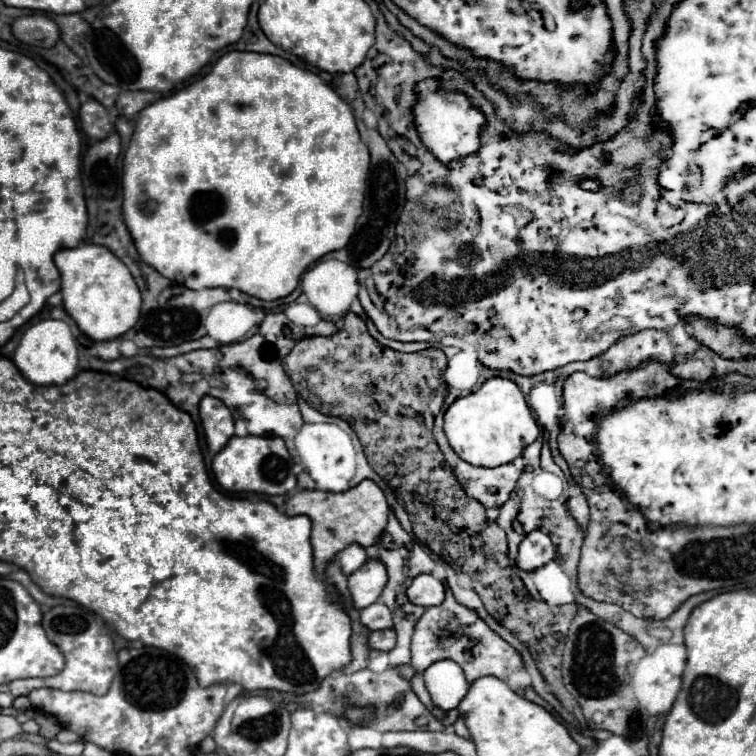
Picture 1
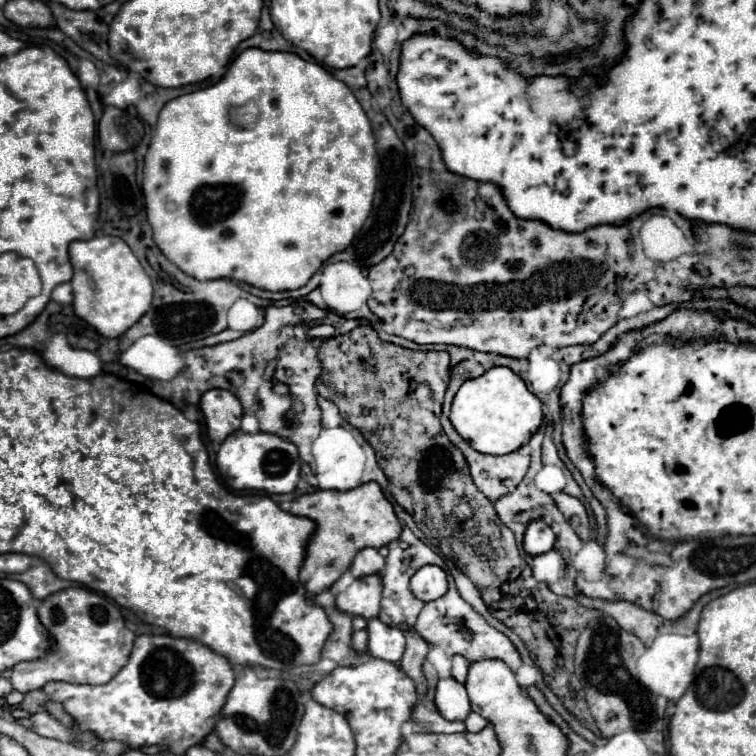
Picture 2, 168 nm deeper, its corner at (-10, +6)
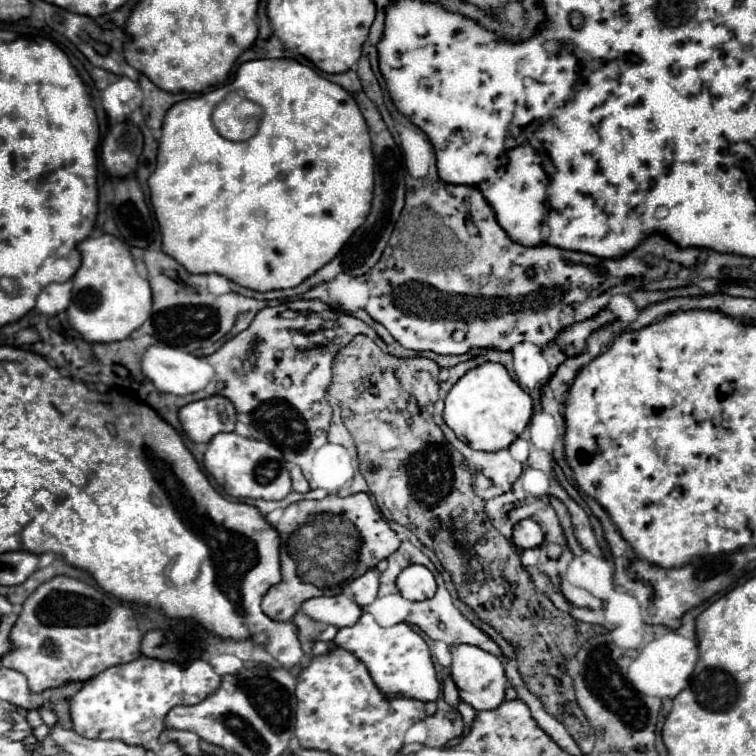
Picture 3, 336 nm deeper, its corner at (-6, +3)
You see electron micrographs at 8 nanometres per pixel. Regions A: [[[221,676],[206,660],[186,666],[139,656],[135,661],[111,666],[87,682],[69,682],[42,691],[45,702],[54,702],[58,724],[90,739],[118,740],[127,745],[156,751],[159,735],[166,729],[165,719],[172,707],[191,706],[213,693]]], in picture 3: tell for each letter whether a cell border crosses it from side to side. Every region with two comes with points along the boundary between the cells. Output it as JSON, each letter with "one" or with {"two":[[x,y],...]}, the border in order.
{"A":{"two":[[84,682],[69,700],[69,716],[72,728]]}}

